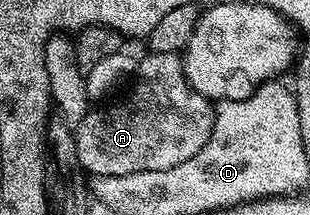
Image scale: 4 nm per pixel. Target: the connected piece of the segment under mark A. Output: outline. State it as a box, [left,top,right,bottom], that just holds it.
[74,51,216,176]

